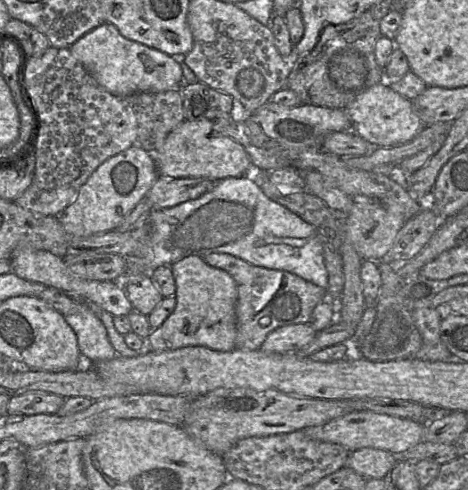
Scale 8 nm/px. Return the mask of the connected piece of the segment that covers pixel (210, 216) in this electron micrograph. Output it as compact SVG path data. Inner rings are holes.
M250 174L218 181L210 191L197 199L166 209L154 209L146 224L151 228L149 254L144 257L126 257L126 272L116 281L113 281L122 287L131 278L138 275L149 275L157 267L171 266L191 255L203 258L211 253L230 254L252 265L287 271L321 288L326 289L328 287L323 245L316 229L286 207L269 199ZM286 238L297 238L302 242L302 245L299 247L287 245L284 243Z

